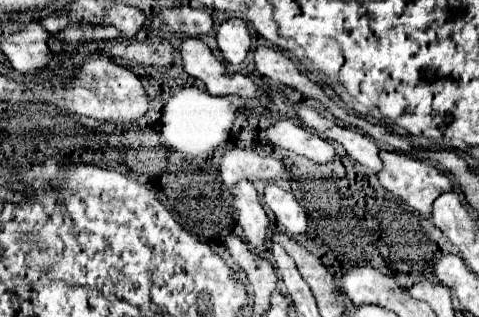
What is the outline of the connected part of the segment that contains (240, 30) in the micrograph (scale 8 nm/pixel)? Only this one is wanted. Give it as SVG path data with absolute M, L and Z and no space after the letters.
M229 18L217 28L217 46L223 58L231 64L239 64L245 60L245 54L251 46L251 34L241 18Z

